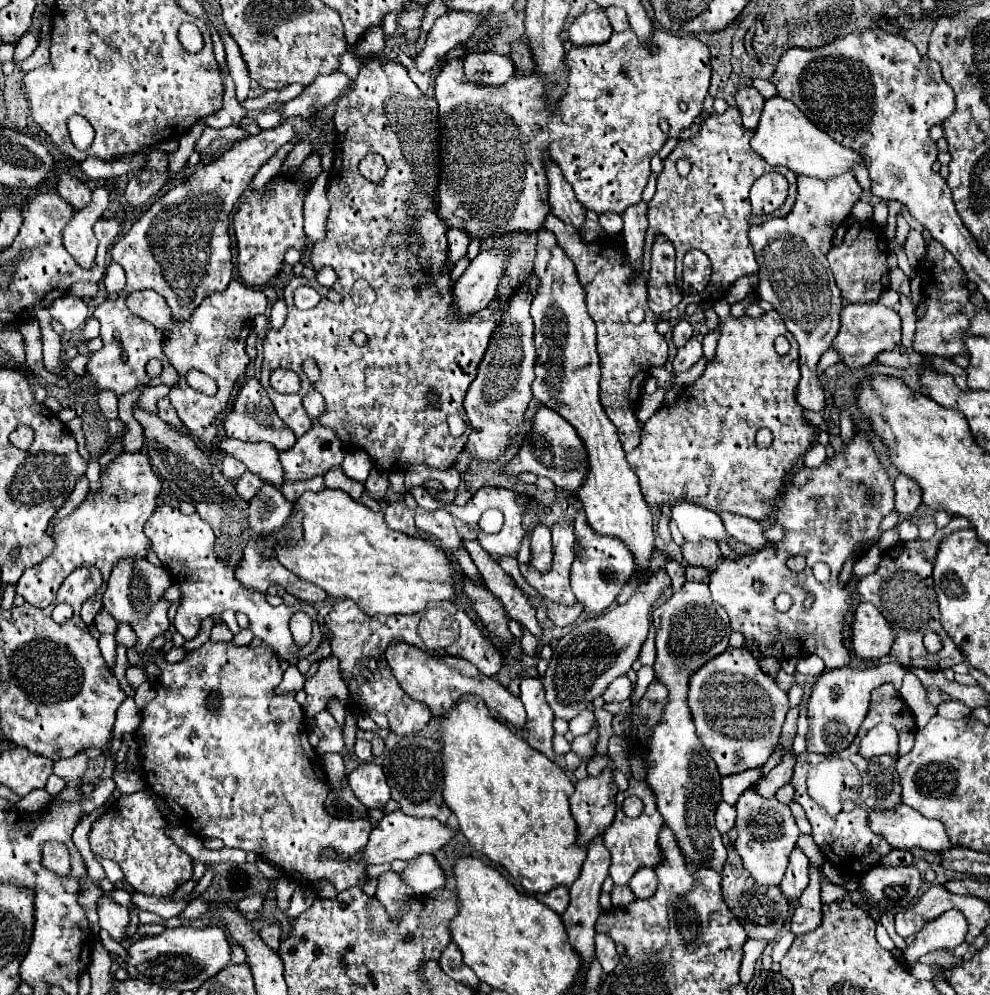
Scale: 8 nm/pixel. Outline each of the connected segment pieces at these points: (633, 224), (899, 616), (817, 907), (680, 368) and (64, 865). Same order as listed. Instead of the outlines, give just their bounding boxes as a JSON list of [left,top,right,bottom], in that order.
[[622,202,648,270],[858,516,972,670],[792,866,822,934],[673,338,703,373],[42,842,70,876]]

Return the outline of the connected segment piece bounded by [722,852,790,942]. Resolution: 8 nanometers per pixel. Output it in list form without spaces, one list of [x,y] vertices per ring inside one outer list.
[[[728,852],[728,860],[722,870],[722,896],[728,908],[732,910],[732,914],[744,926],[748,938],[754,940],[772,942],[780,934],[790,910],[790,902],[788,898],[784,898],[778,886],[758,886],[752,882],[752,876],[744,870],[740,856],[736,852]]]

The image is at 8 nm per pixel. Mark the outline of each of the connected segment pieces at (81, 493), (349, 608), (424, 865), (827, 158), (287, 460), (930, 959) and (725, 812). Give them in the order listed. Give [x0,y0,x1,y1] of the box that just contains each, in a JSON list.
[[56,475,89,518],[324,600,431,734],[400,854,444,894],[750,96,864,180],[282,424,344,480],[918,950,962,968],[716,802,736,832]]

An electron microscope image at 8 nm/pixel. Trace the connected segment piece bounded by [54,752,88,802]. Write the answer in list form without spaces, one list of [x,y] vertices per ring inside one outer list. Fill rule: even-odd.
[[[80,752],[72,758],[62,758],[62,760],[56,760],[54,762],[54,774],[58,774],[60,778],[64,778],[68,782],[68,788],[64,792],[60,792],[54,800],[76,800],[80,796],[80,778],[86,770],[86,764],[88,764],[88,758]]]

